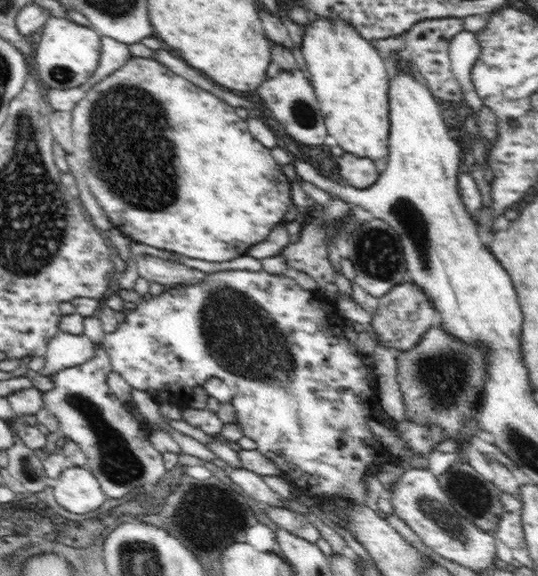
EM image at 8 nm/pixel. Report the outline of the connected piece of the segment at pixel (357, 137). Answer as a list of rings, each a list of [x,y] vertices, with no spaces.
[[[312,16],[299,44],[309,70],[309,81],[325,121],[330,142],[344,153],[371,157],[373,161],[389,156],[389,74],[378,50],[362,37],[351,23],[341,19]]]

